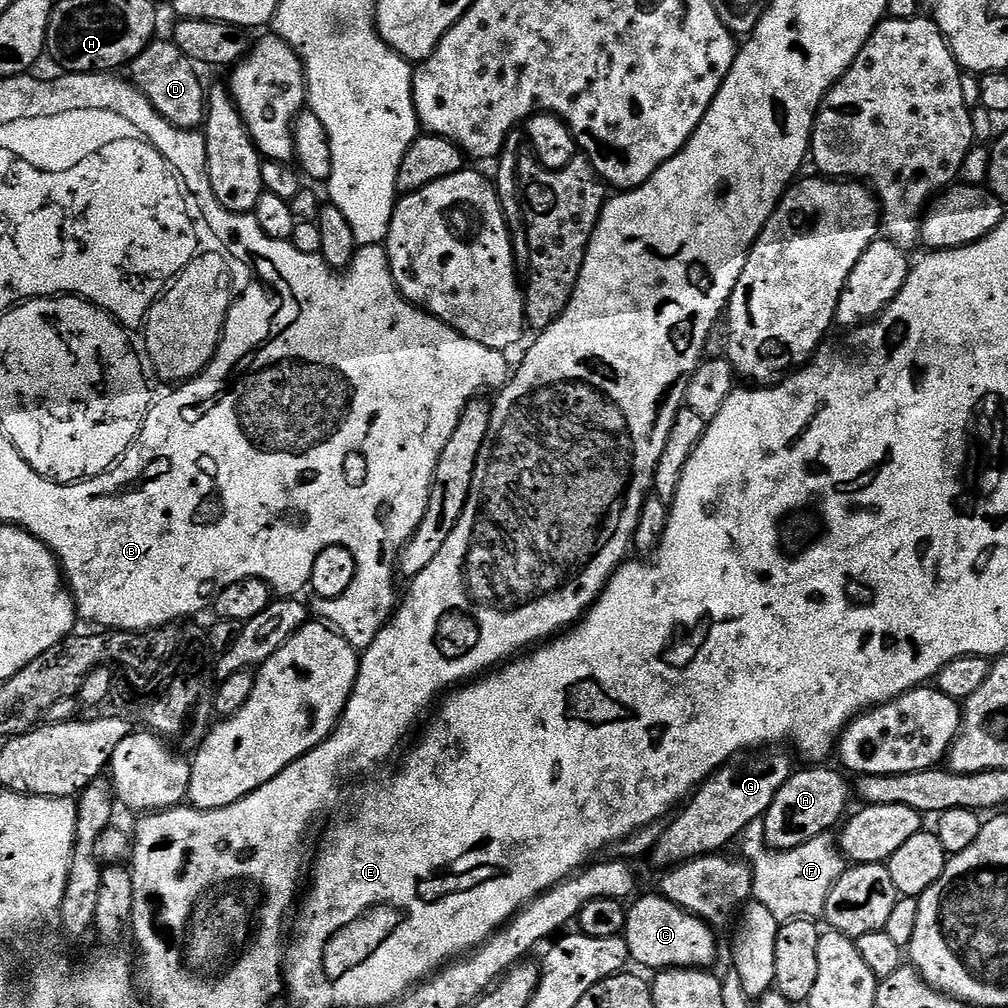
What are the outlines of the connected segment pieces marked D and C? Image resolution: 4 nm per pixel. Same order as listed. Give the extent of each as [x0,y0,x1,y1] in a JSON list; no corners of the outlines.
[[130,38,206,130],[624,893,718,972]]

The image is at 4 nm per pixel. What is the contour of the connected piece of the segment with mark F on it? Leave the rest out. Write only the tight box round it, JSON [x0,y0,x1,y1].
[739,819,846,922]

